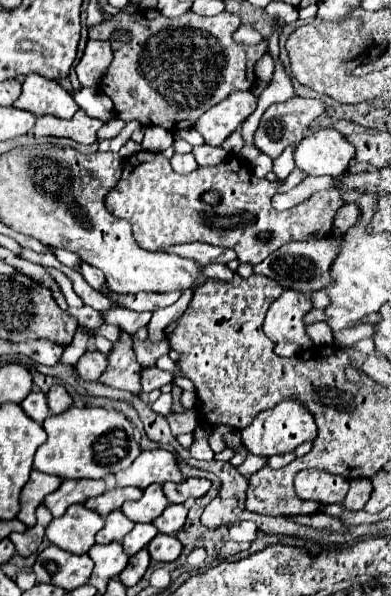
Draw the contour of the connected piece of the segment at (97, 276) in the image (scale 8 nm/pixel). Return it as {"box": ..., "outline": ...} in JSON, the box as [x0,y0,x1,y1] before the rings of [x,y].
{"box":[81,262,105,290],"outline":[[[83,262],[83,264],[81,264],[81,274],[83,274],[85,280],[91,284],[91,288],[95,288],[95,290],[101,290],[101,288],[103,288],[105,278],[103,278],[103,272],[101,272],[101,270],[97,270],[97,268],[93,268],[93,266],[87,266],[87,264]]]}

